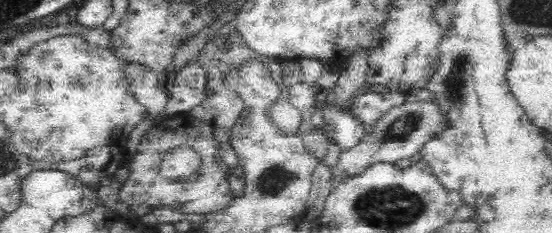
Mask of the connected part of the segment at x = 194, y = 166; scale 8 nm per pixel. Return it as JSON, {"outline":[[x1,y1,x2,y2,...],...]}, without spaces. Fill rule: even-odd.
{"outline":[[188,144,169,149,162,157,159,166,160,179,184,181,192,177,200,167,199,155]]}

